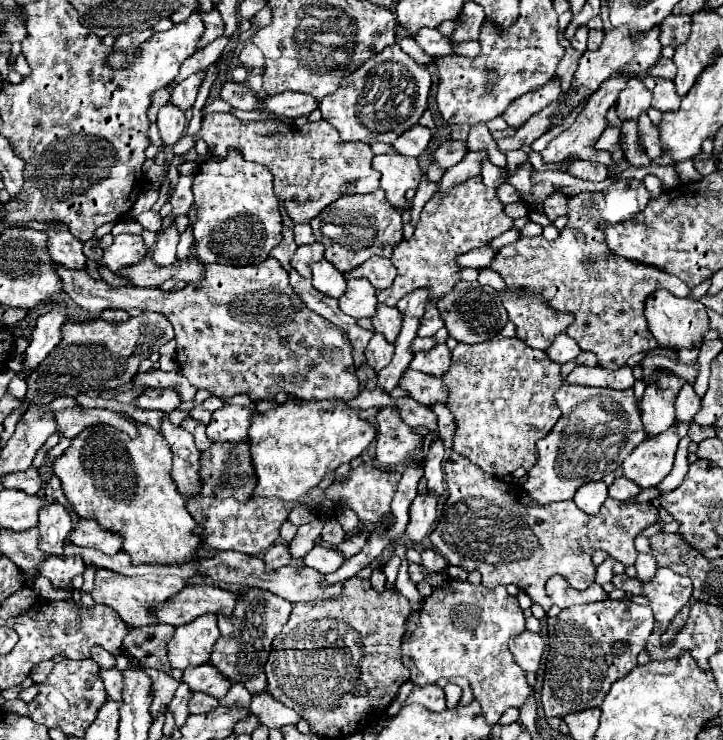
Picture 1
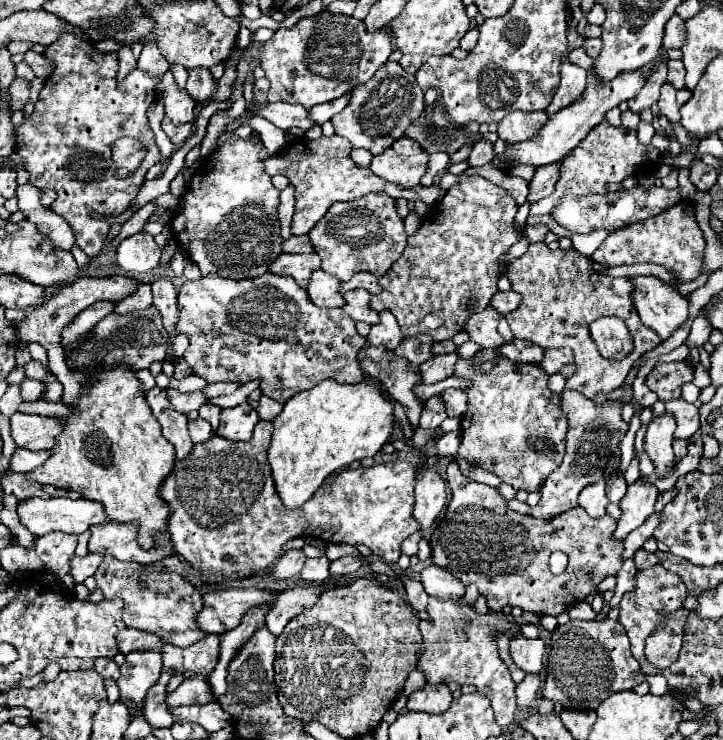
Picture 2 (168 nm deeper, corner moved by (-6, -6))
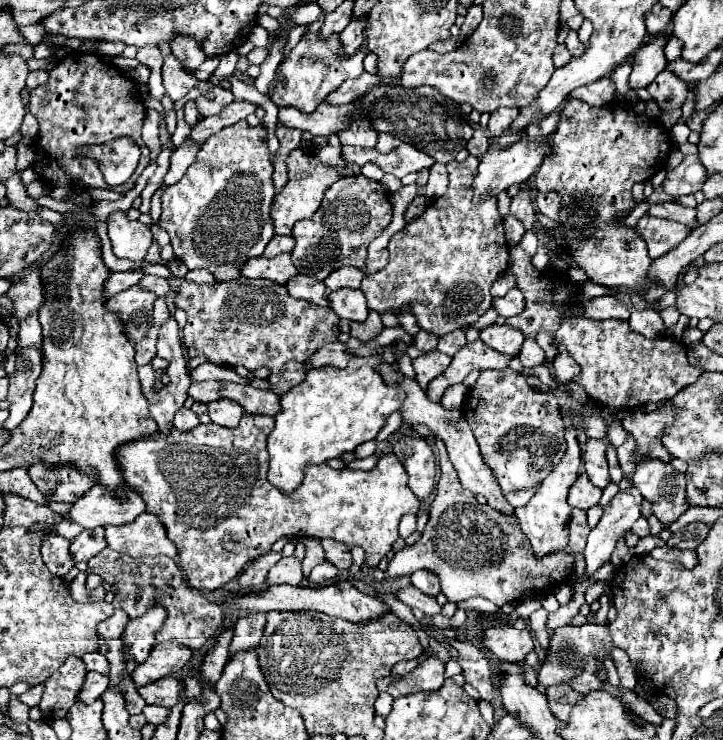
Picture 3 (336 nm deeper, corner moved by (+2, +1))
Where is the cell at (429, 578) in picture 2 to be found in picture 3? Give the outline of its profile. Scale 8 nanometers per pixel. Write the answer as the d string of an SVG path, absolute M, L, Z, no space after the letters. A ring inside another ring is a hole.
M416 571L414 575L410 575L410 579L412 579L412 585L426 595L434 597L440 593L440 579L430 571Z

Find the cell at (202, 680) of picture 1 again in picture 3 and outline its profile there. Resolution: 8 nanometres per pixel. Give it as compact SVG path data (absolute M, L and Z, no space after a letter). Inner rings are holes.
M168 675L164 679L158 679L156 683L148 683L148 687L138 687L138 695L148 705L162 705L162 707L174 707L182 693L182 681Z

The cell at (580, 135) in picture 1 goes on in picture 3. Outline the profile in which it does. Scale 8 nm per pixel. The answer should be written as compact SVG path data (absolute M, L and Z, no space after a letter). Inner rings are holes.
M524 187L518 191L518 195L512 199L510 213L524 225L524 229L532 229L536 219L534 219L534 207L532 207L532 195L530 187Z

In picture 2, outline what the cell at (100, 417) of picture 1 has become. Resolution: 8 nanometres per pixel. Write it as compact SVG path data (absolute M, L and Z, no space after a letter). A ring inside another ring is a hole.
M16 412L10 418L10 426L12 426L12 438L18 448L42 450L56 444L56 436L62 434L66 422L56 416Z

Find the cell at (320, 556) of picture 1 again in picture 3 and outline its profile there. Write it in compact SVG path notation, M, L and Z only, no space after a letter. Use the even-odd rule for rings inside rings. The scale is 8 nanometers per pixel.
M282 557L270 571L266 585L300 585L302 581L302 565L296 557Z

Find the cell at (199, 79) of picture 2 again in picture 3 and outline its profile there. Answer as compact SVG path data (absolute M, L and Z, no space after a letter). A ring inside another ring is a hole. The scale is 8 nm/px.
M186 35L172 37L170 49L190 71L196 71L198 65L202 65L206 61L206 55L204 55L204 49L200 47L200 43L196 43L196 39L188 39Z

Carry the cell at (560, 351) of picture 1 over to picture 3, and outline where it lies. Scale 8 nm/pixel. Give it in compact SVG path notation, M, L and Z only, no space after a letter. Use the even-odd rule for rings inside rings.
M528 339L528 341L524 343L518 359L520 359L520 363L522 363L524 367L534 367L534 365L544 363L544 351L538 347L538 343L536 343L534 339Z

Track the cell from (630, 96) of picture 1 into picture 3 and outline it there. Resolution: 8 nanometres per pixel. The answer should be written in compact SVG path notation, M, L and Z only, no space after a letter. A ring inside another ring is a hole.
M662 33L650 39L650 43L642 45L640 51L634 53L632 57L632 75L630 75L630 85L632 89L640 89L640 87L648 87L648 83L652 83L656 79L656 75L660 71L664 71L666 67L666 57L664 57L664 45L670 39L670 35Z

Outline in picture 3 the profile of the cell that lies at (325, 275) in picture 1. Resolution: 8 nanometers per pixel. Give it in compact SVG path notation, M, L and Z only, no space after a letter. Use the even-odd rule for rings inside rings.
M294 275L292 279L288 279L286 289L288 289L288 295L292 295L294 299L304 299L308 303L328 307L328 299L324 295L324 291L326 291L324 283L316 281L310 275Z

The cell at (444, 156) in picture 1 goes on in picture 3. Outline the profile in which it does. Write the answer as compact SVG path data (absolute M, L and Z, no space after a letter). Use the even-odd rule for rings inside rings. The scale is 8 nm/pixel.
M476 129L474 135L472 135L472 139L468 141L466 149L470 151L470 155L474 155L474 157L482 157L484 151L488 151L488 135L486 135L484 131Z

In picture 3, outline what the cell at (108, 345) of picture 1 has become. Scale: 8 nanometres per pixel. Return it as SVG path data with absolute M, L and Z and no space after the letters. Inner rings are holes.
M130 287L128 291L122 291L120 295L114 295L106 309L112 313L118 313L128 327L128 337L136 343L144 339L148 329L152 327L152 309L154 309L156 295L150 291L144 291L142 287Z

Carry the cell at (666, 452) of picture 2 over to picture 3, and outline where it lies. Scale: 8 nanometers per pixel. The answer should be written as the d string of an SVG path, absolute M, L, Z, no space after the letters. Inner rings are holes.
M644 461L634 473L634 487L652 503L652 513L666 525L688 509L684 483L686 475L662 461Z

